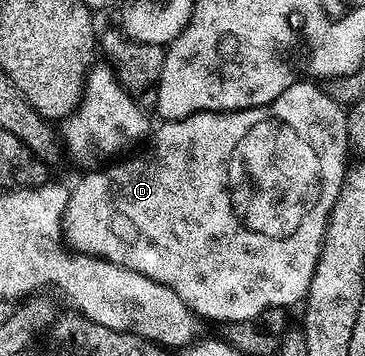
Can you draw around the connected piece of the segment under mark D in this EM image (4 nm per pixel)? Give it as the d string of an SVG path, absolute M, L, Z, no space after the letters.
M300 81L289 85L281 97L260 107L250 107L244 111L198 111L184 119L160 122L146 146L135 154L127 157L132 159L124 158L102 169L88 170L84 174L87 176L76 187L70 188L63 214L63 237L72 252L108 259L118 267L141 273L173 289L173 293L177 293L177 297L181 297L181 301L185 301L187 308L194 311L200 320L216 319L220 325L258 319L259 314L269 307L291 309L294 303L302 304L306 300L309 281L313 281L313 269L317 269L317 257L321 253L329 213L341 193L341 185L349 170L347 112L323 91L318 82Z

